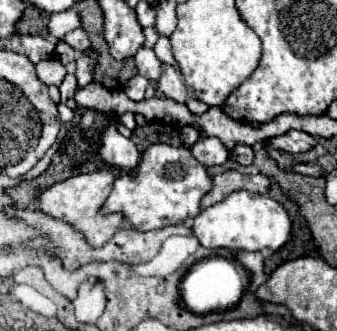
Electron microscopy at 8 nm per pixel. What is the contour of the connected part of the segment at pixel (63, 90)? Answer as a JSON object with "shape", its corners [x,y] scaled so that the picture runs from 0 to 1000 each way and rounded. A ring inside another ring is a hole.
{"shape":[[[196,227],[196,239],[178,257],[178,311],[202,317],[208,329],[226,329],[226,305],[220,305],[220,281],[226,281],[226,239],[220,227]]]}

